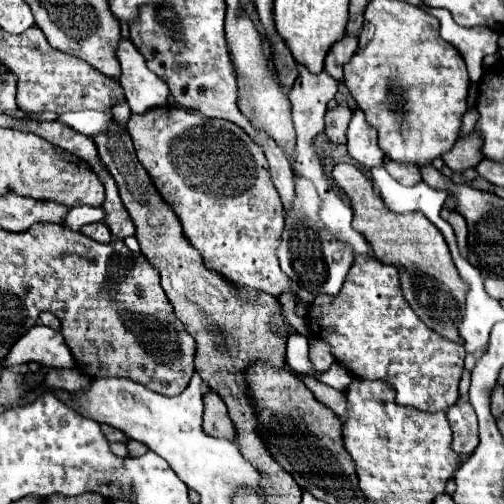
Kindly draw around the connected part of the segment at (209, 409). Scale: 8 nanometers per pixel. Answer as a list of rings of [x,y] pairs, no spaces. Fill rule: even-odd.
[[[209,390],[203,396],[205,402],[205,414],[203,414],[203,430],[209,436],[215,438],[227,438],[227,440],[235,440],[235,428],[233,422],[227,414],[227,406],[225,402],[217,396],[217,392]]]

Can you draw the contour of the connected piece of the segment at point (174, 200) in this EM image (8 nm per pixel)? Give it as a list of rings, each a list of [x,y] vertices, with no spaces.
[[[161,106],[143,114],[131,114],[127,130],[133,138],[139,162],[153,178],[157,190],[177,212],[187,240],[201,252],[205,266],[237,286],[255,288],[271,296],[291,290],[291,280],[279,268],[277,246],[283,230],[283,204],[267,172],[263,150],[233,122],[207,118],[183,108]]]

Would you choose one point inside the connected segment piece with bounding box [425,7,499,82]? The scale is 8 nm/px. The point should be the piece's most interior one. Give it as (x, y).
(474, 44)

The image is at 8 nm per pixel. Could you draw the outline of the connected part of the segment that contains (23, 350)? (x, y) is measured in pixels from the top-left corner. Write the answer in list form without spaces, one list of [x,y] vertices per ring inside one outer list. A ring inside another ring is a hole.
[[[43,324],[33,326],[25,336],[21,336],[11,352],[3,358],[5,366],[21,366],[27,362],[37,362],[47,368],[73,368],[75,360],[67,348],[61,332],[47,328]]]

